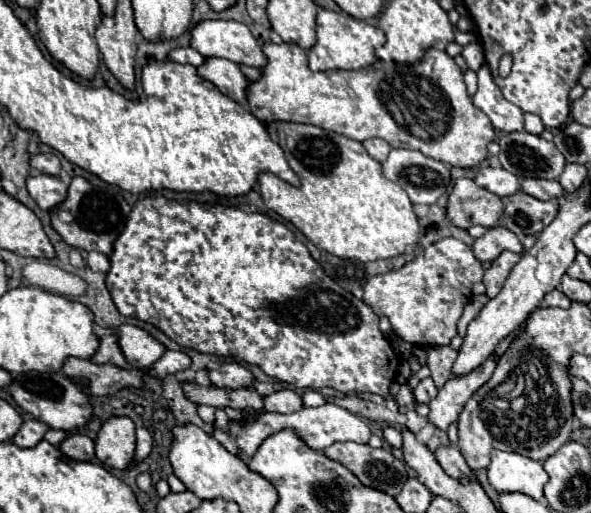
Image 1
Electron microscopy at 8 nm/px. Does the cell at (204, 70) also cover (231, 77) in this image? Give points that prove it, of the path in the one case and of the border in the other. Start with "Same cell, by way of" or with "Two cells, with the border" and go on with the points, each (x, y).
Same cell, by way of (231, 70)

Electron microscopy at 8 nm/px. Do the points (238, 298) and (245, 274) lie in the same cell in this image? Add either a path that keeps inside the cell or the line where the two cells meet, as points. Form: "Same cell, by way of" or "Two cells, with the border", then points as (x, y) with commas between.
Same cell, by way of (234, 284)

